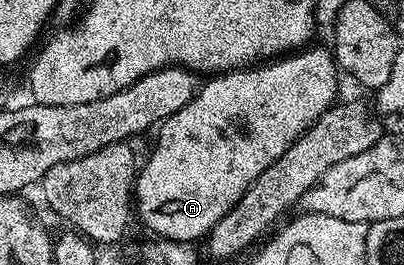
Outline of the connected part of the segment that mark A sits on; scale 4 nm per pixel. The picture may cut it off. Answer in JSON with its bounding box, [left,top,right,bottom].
[134,47,338,242]

